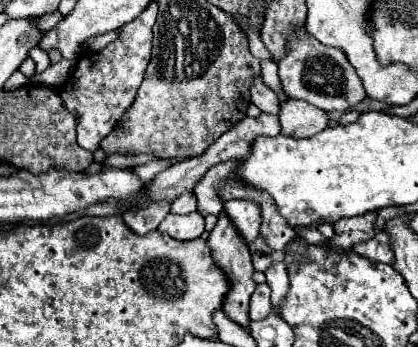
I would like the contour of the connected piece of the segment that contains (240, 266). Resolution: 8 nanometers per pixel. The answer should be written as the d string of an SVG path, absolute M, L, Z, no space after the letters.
M222 211L218 215L218 221L214 225L214 229L210 231L210 237L208 237L208 245L214 253L214 261L216 265L226 271L228 279L230 279L230 291L226 295L226 303L224 303L224 313L226 317L230 317L232 321L236 321L238 325L250 329L250 319L248 319L248 301L250 301L250 295L256 287L256 283L252 281L252 273L254 273L254 267L252 267L252 257L250 257L250 251L248 251L248 245L244 243L244 239L238 235L238 231L234 231L232 223L230 223L230 217Z

